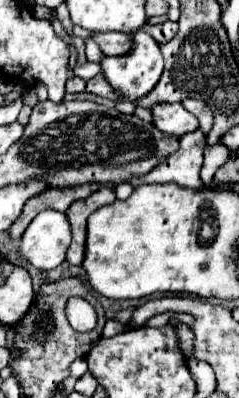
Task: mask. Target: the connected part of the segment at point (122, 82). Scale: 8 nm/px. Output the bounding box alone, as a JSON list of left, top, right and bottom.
[100,32,164,114]

